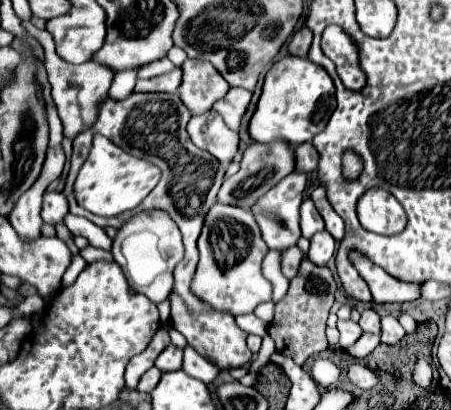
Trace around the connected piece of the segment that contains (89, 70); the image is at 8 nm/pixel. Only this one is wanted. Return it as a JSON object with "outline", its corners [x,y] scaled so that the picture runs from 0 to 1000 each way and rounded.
{"outline":[[[49,51],[47,59],[98,120],[98,161],[106,200],[115,205],[115,239],[129,259],[129,273],[133,273],[133,288],[142,302],[142,332],[160,337],[160,332],[169,332],[169,322],[177,322],[177,312],[195,312],[195,302],[204,302],[204,293],[213,293],[213,283],[208,283],[213,254],[222,254],[222,244],[239,229],[239,215],[253,190],[253,171],[222,151],[195,151],[195,156],[177,156],[177,161],[151,156],[124,137],[122,105],[104,73],[82,71],[69,51]]]}

